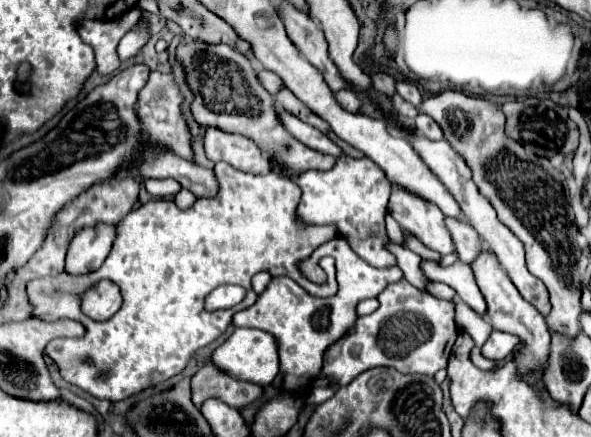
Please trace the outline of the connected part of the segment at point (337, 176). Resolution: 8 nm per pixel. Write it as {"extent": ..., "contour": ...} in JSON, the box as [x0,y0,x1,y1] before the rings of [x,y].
{"extent":[296,157,396,269],"contour":[[[340,157],[330,171],[308,171],[296,179],[296,185],[302,189],[302,201],[296,209],[296,217],[304,225],[328,225],[336,223],[340,235],[346,237],[350,247],[362,257],[366,263],[378,269],[388,269],[396,265],[396,257],[384,249],[384,243],[390,239],[386,237],[384,229],[384,215],[386,205],[390,199],[392,185],[384,177],[384,171],[368,157],[352,159]]]}

